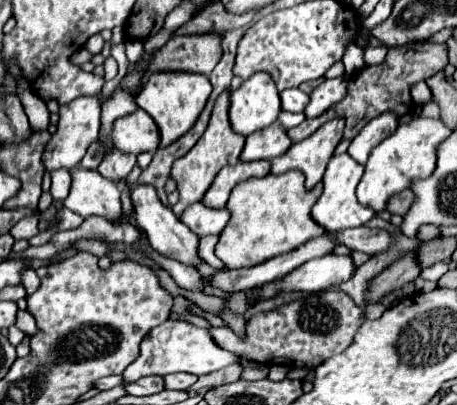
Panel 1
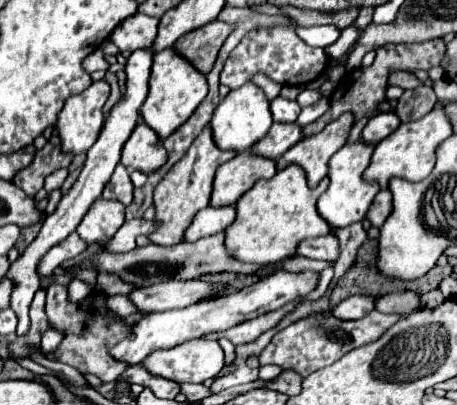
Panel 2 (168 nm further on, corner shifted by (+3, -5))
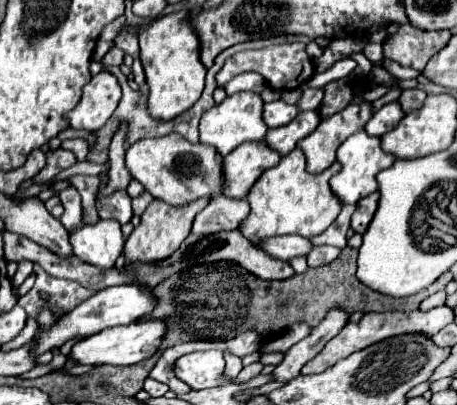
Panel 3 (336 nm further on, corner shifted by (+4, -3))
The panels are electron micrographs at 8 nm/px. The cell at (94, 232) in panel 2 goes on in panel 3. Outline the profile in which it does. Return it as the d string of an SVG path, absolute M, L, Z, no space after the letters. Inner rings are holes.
M99 219L93 225L83 225L71 233L69 241L75 255L87 263L99 265L101 269L115 265L125 243L121 235L121 223L115 219Z

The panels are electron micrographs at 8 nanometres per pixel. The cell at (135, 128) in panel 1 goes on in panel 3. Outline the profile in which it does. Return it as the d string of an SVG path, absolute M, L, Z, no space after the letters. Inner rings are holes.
M171 133L167 137L159 137L159 139L139 139L135 141L127 151L125 151L125 167L129 169L129 173L143 183L143 187L157 199L163 199L171 205L183 205L189 203L193 199L205 197L205 195L219 195L221 185L223 185L223 173L221 173L221 161L217 157L217 149L211 149L209 145L203 143L189 143L183 141L183 137L179 137L177 133Z

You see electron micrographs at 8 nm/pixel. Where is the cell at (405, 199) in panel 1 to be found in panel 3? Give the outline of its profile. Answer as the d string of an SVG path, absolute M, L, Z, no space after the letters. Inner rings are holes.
M375 191L369 197L365 197L363 201L359 201L357 211L351 217L351 227L357 233L365 233L369 223L371 223L371 219L373 219L373 215L375 215L375 211L377 211L377 207L379 207L379 193Z

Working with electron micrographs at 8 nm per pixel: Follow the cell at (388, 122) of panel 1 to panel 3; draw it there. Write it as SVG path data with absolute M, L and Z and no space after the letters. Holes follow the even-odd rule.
M397 101L395 103L387 103L379 111L373 113L373 117L369 119L369 123L365 125L365 131L371 137L381 137L387 131L391 131L403 117L405 117L405 113L401 111L401 107L399 107Z

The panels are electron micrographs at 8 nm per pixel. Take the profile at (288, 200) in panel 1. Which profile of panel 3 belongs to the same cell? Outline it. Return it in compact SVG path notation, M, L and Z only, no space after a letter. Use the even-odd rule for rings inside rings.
M293 149L289 155L281 157L279 165L267 169L251 187L247 201L251 205L251 213L239 225L239 231L245 239L259 245L275 235L297 233L307 239L321 235L339 215L341 203L331 193L329 179L339 171L339 163L333 163L327 171L319 175L311 175L305 171L305 155L301 149Z

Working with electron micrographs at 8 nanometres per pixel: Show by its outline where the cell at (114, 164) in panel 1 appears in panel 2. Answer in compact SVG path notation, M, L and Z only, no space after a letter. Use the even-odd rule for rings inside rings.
M118 165L112 179L104 187L102 197L112 199L112 201L120 201L122 205L130 205L132 203L132 191L134 191L134 185L130 181L128 169L124 165Z

